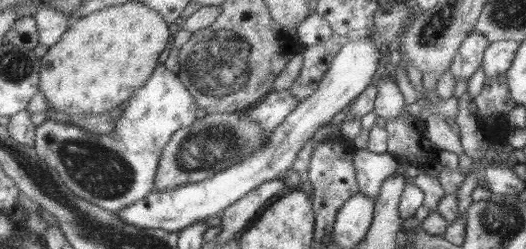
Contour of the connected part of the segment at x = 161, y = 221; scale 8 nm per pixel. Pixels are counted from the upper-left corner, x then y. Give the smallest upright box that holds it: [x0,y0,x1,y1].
[115,37,379,232]

